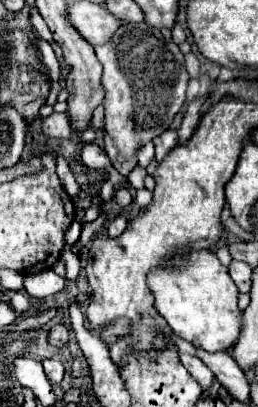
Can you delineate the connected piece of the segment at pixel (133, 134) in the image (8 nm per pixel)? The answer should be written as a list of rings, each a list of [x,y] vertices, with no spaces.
[[[146,22],[122,24],[114,36],[106,44],[96,46],[94,52],[104,66],[104,150],[112,166],[126,177],[138,164],[136,152],[170,128],[186,100],[190,76],[178,46],[172,40],[164,40],[162,32]]]

